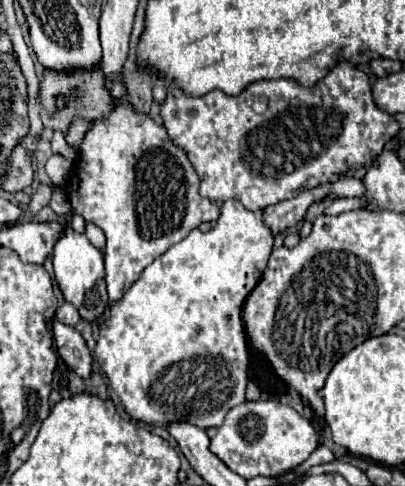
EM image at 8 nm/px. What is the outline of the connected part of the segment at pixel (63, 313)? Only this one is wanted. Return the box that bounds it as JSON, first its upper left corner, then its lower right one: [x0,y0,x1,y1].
[56,304,80,326]

